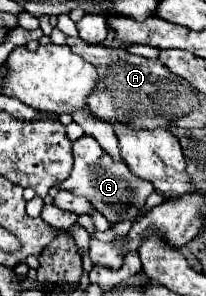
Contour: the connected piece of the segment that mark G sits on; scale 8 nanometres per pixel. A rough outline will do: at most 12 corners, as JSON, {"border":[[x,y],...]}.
{"border":[[93,136],[73,142],[59,182],[109,224],[135,220],[155,190]]}

